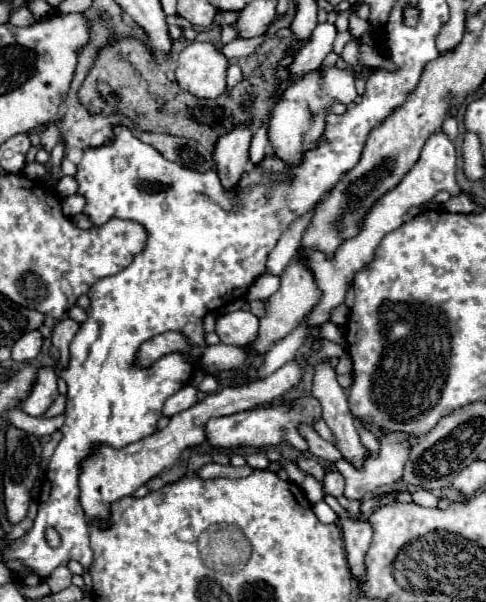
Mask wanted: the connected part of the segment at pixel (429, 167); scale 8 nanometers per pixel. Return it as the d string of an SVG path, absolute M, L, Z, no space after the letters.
M437 133L437 135L429 137L429 141L425 143L425 147L421 151L421 157L415 163L415 167L399 181L397 187L393 187L391 191L387 191L383 197L379 197L373 203L373 207L363 215L361 231L355 237L345 239L337 247L337 251L333 253L333 257L327 257L319 249L299 249L299 257L305 261L305 265L309 267L309 271L315 277L317 287L321 289L319 303L311 309L311 313L303 321L309 327L311 337L315 339L313 341L313 351L319 351L321 349L321 343L323 343L323 339L319 337L321 327L331 321L331 311L335 307L339 307L339 305L345 303L347 289L351 287L355 275L361 269L365 269L375 259L375 249L379 247L381 239L387 233L399 229L405 223L405 217L407 217L407 213L409 213L411 207L419 207L423 203L429 203L439 191L449 191L451 195L457 195L461 191L459 185L457 185L457 181L455 181L455 147L447 139L445 133Z

